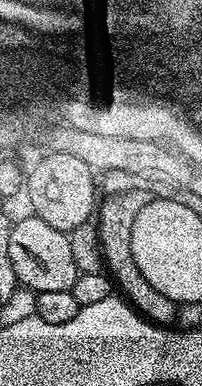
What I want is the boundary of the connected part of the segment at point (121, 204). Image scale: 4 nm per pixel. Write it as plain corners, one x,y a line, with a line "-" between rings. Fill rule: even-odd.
139,186
126,192
107,195
97,207
96,225
99,230
99,242
103,250
105,267
116,283
117,289
144,319
160,325
160,300
152,300
154,286
142,277
138,264
134,262
133,250
130,248
134,219
139,211
148,206
154,198
153,192
146,188
149,187

